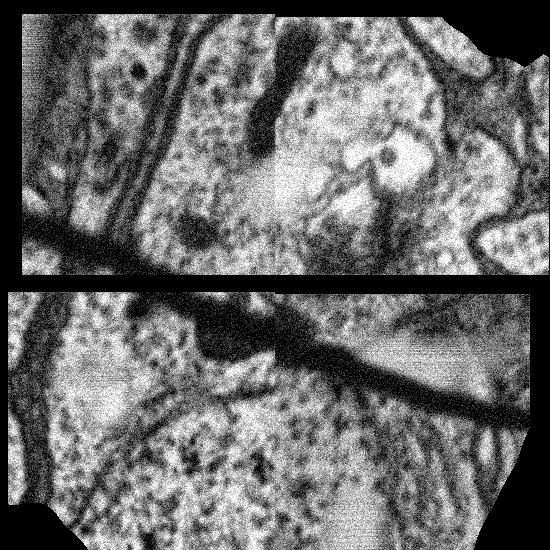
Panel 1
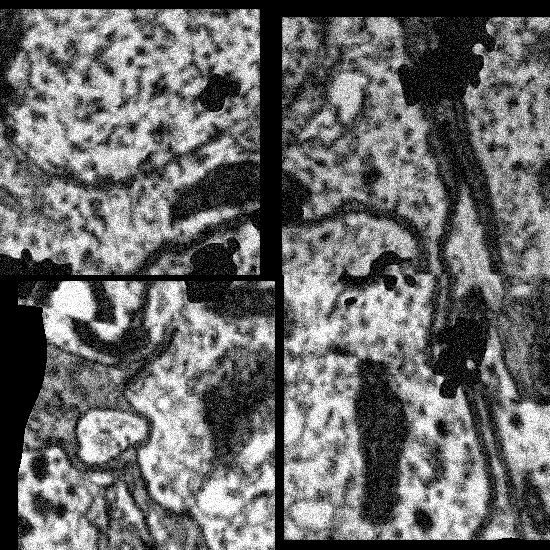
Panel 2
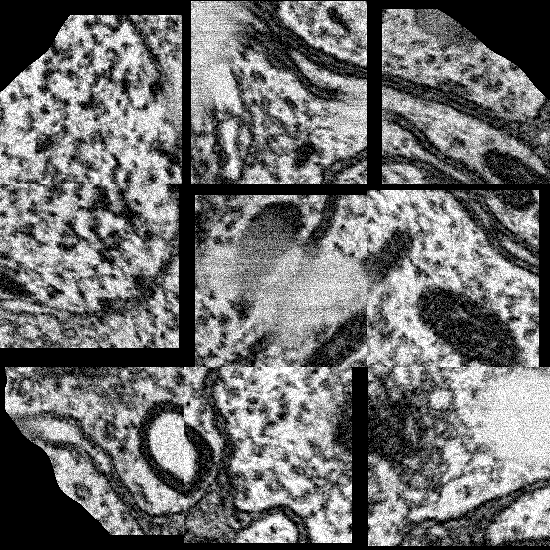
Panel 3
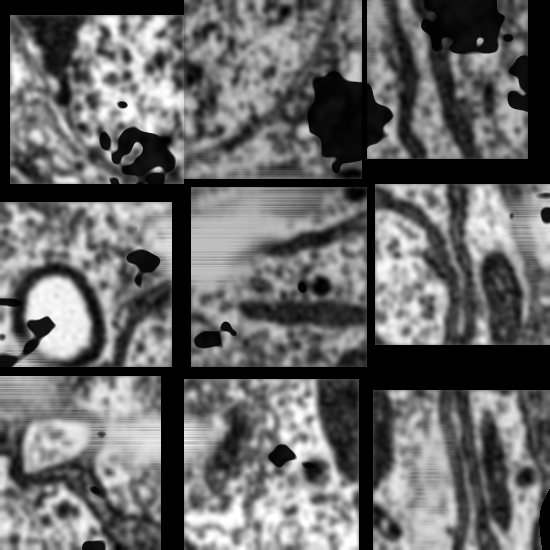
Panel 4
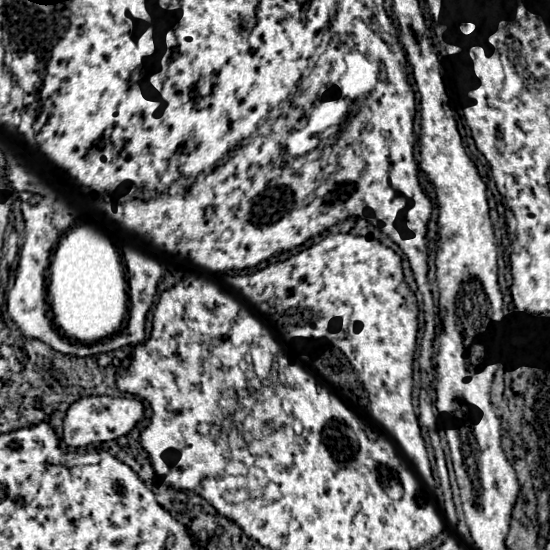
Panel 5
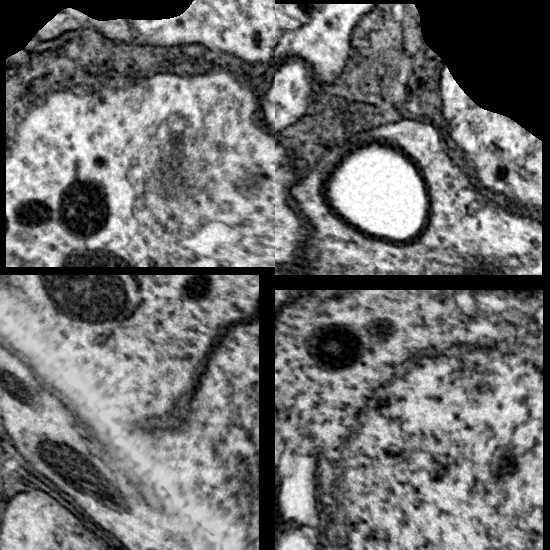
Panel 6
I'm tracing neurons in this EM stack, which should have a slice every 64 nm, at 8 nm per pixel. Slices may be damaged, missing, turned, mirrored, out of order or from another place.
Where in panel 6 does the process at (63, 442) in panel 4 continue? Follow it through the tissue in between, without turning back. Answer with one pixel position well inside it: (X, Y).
(280, 100)

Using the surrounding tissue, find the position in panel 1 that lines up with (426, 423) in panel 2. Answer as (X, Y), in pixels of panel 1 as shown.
(230, 108)

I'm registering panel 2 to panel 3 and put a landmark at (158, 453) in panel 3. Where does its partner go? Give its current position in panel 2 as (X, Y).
(50, 296)

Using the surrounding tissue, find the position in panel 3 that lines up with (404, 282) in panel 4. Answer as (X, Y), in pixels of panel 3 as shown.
(413, 215)

